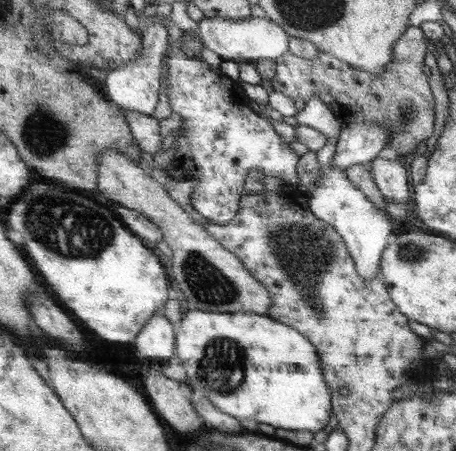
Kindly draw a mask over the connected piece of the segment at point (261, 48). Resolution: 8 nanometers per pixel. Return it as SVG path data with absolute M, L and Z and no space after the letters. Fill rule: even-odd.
M252 16L245 19L208 17L199 21L197 31L203 45L212 49L223 60L254 63L258 59L278 59L289 51L290 35L268 17Z

